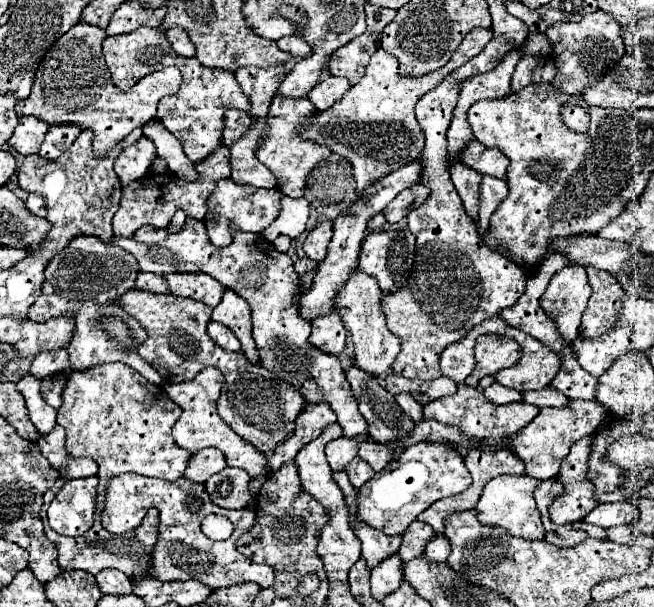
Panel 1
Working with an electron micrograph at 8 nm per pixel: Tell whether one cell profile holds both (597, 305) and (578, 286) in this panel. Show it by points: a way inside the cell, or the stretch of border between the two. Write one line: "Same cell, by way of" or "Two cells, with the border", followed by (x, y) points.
Two cells, with the border (580, 336), (581, 319), (584, 310), (586, 310), (589, 297), (591, 296), (591, 288), (588, 284), (586, 269)

